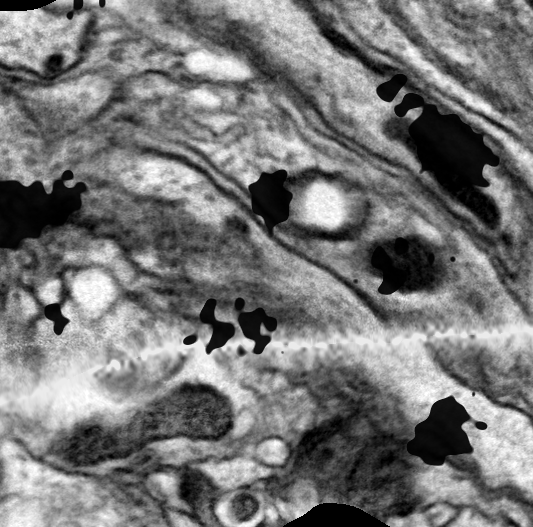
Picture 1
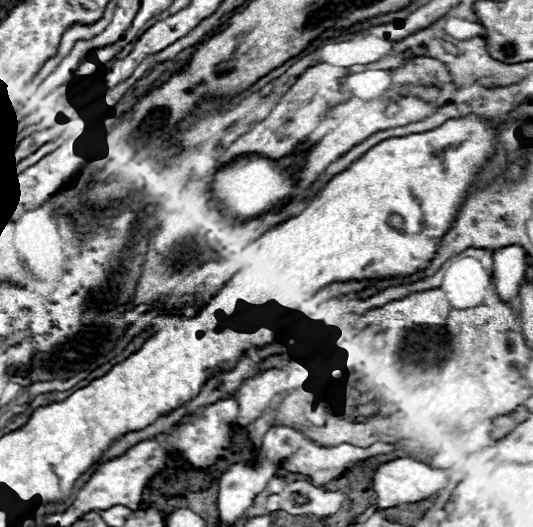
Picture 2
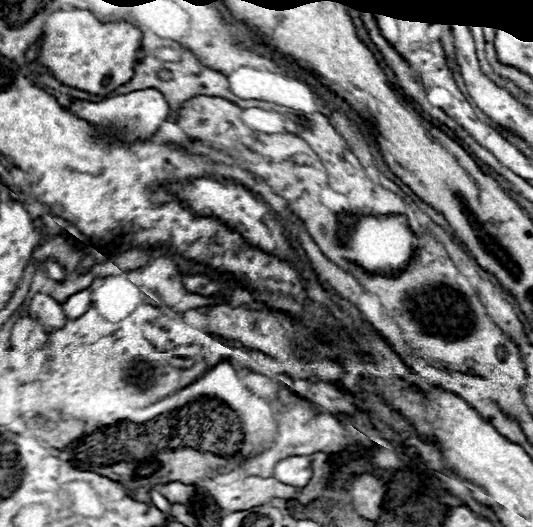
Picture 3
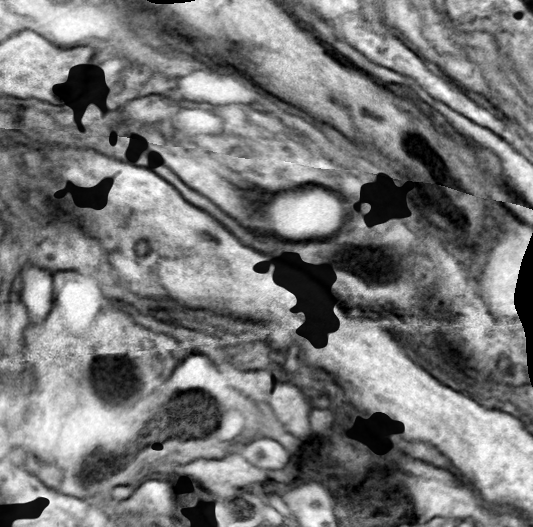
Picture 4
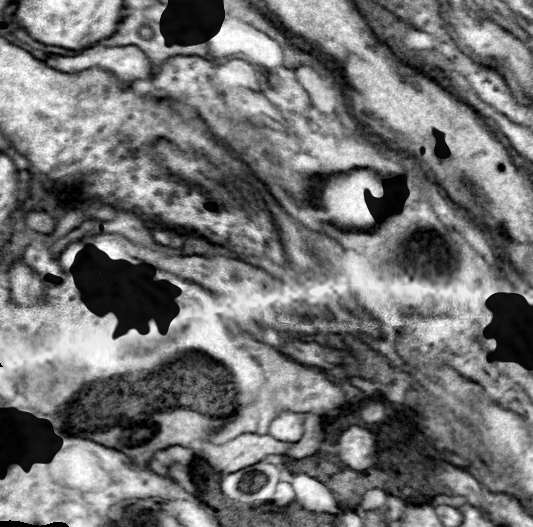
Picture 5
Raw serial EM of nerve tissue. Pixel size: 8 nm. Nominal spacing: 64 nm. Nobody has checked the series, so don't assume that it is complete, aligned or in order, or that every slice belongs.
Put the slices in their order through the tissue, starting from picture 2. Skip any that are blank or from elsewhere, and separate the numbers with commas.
2, 4, 1, 3, 5

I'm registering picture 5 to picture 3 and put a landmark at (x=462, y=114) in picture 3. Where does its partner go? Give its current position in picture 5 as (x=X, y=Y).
(x=442, y=56)

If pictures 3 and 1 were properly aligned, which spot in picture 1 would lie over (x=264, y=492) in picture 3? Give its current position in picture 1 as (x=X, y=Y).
(x=249, y=473)

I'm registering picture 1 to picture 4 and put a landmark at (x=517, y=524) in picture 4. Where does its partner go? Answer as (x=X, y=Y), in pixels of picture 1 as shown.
(x=517, y=515)

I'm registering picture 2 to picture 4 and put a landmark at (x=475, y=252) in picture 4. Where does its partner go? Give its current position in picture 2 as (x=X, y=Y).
(x=76, y=238)

